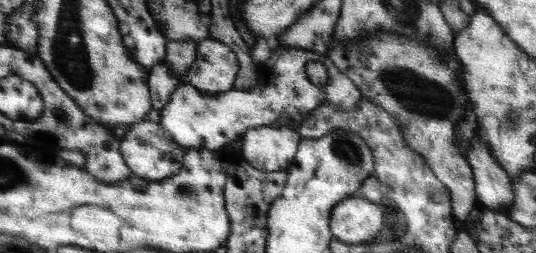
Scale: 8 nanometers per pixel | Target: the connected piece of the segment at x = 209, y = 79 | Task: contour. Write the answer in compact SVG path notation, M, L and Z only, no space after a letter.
M214 38L201 41L197 44L197 59L185 76L187 84L214 94L234 90L239 69L236 54Z

